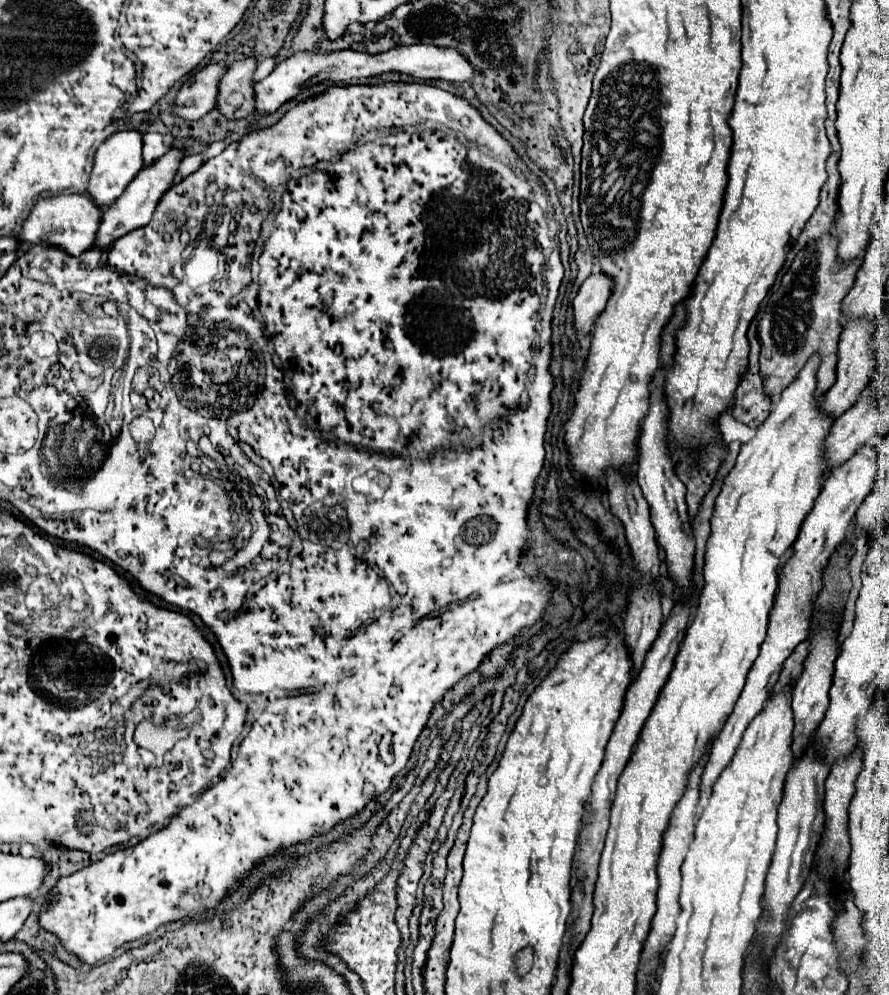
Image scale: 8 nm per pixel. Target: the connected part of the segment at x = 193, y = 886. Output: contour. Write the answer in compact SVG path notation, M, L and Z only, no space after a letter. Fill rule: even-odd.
M534 574L534 576L524 576L524 578L516 578L508 584L502 584L496 588L496 584L476 594L472 594L476 598L472 600L466 600L454 608L448 608L446 612L434 616L434 618L426 618L422 620L418 626L414 626L406 636L402 636L394 648L388 652L388 656L384 660L378 660L372 668L364 670L364 672L358 672L358 674L352 674L344 680L340 680L338 684L330 686L330 688L324 688L324 690L318 690L314 694L298 694L298 696L286 696L286 698L278 698L274 700L272 704L266 706L266 710L262 712L262 716L252 724L252 730L248 732L248 736L240 742L240 748L238 748L238 756L236 760L232 762L230 770L224 774L224 778L214 784L212 788L208 788L198 800L194 800L194 804L188 804L186 808L182 808L182 812L178 812L166 828L158 830L158 832L152 832L148 838L144 838L142 842L138 842L136 846L132 848L126 848L126 850L118 850L118 852L112 852L108 856L104 856L104 860L96 860L92 862L90 866L82 868L82 870L76 870L68 876L62 876L54 890L50 890L52 894L52 904L42 910L38 914L38 924L42 930L46 932L52 932L54 936L58 936L62 948L70 954L74 954L82 964L90 964L94 966L96 962L108 958L114 954L116 948L120 948L124 942L132 942L132 940L140 940L144 938L146 934L150 932L156 932L160 924L166 924L166 922L174 922L174 920L182 920L182 918L192 918L192 916L198 916L200 912L204 910L210 910L210 908L216 908L216 904L220 900L226 898L226 892L228 890L234 890L238 888L240 880L244 878L244 874L248 874L254 864L266 856L270 856L272 852L280 850L280 848L292 848L294 844L302 842L302 840L308 840L310 836L316 836L316 834L322 834L322 832L328 832L332 830L338 822L358 814L366 802L370 802L372 798L376 798L378 794L386 792L392 778L406 766L408 758L410 758L410 752L412 752L412 746L416 742L416 738L420 736L420 732L424 730L426 726L426 720L430 716L430 710L432 706L444 696L444 692L456 684L462 676L470 674L472 670L476 670L476 666L482 662L482 658L486 654L490 654L498 644L510 640L512 636L516 636L522 628L528 628L532 624L536 624L538 620L542 620L544 612L546 612L546 604L552 596L552 582L544 576L544 574ZM384 732L392 732L392 756L394 756L394 762L390 766L382 764L380 758L378 758L378 742L382 738Z

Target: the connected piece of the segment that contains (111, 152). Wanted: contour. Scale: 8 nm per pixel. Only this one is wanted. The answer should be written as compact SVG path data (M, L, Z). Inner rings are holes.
M116 132L112 134L94 156L94 168L90 172L90 180L86 186L86 194L98 200L100 208L108 208L122 192L124 188L136 178L136 174L142 168L142 134L138 132Z

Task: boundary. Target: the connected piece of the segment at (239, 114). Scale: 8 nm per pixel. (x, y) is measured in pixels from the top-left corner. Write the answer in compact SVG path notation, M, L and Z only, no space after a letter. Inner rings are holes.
M246 58L234 62L226 70L226 76L222 76L218 84L220 92L216 100L216 110L224 118L238 120L254 112L254 84L252 84L254 70L256 70L256 60Z

